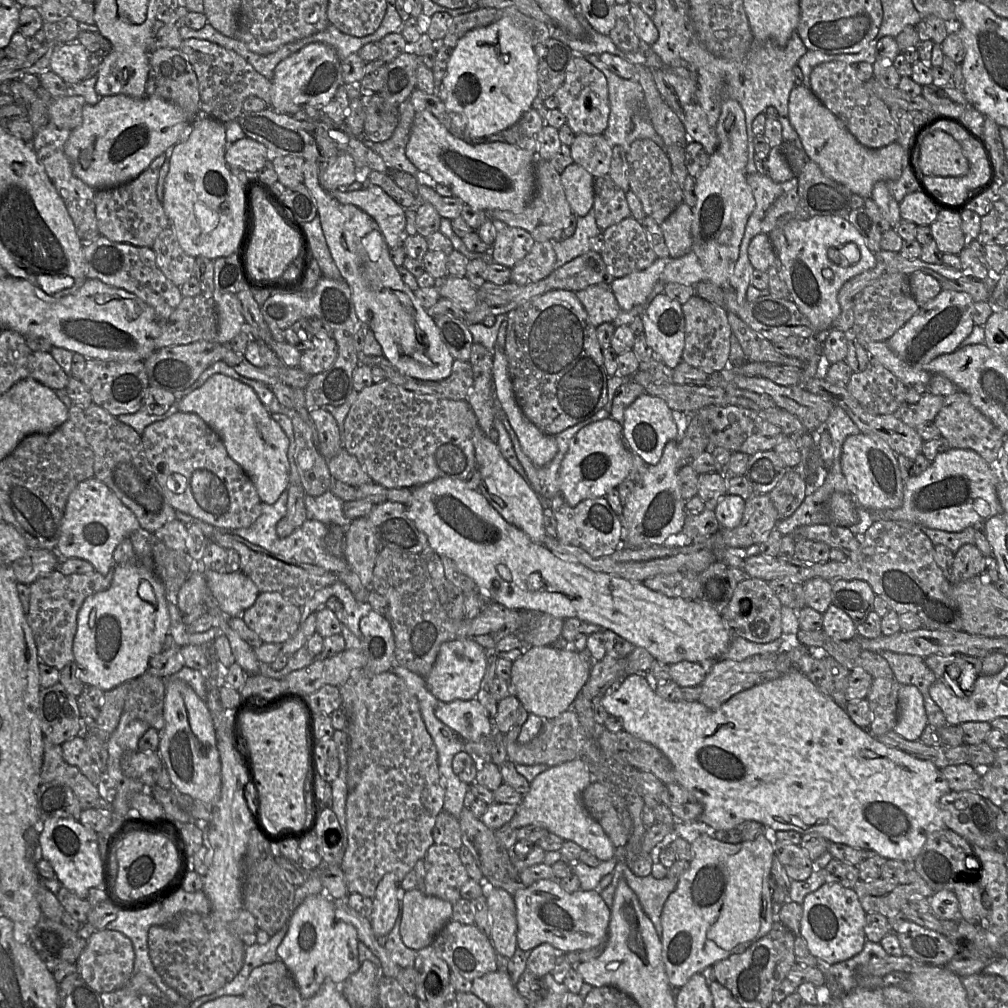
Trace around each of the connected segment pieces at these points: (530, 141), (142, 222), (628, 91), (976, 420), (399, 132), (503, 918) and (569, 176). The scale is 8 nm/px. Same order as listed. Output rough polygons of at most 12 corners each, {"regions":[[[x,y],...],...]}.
{"regions":[[[531,108],[513,126],[482,140],[537,154],[545,124]],[[166,152],[96,190],[101,236],[152,248],[169,220],[156,193]],[[581,54],[608,85],[610,113],[603,135],[628,150],[639,139],[664,149],[635,79],[608,69],[596,54]],[[966,393],[945,397],[933,421],[952,449],[989,464],[1006,439]],[[409,98],[398,106],[392,136],[367,144],[391,171],[416,175],[405,154],[416,112]],[[484,877],[490,941],[509,959],[517,948],[513,896]],[[572,163],[560,180],[572,213],[588,214],[594,177]]]}

